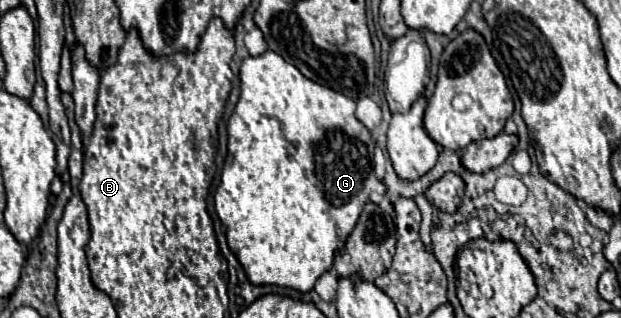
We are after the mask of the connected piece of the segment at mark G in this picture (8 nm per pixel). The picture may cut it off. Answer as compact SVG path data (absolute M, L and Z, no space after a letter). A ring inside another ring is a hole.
M266 51L258 57L246 57L240 65L240 99L234 107L234 113L228 121L228 155L222 169L222 181L214 195L214 205L220 221L226 227L226 239L230 251L238 257L240 265L246 271L246 277L252 285L278 285L278 287L290 287L300 293L308 293L314 289L314 283L322 273L326 273L334 265L334 255L342 251L346 245L346 239L350 231L354 229L354 223L358 221L358 215L362 213L362 207L368 203L370 193L384 195L386 187L376 179L374 175L374 139L372 133L356 119L356 103L354 99L332 91L330 87L318 85L310 79L306 79L294 65L286 63L278 53Z

